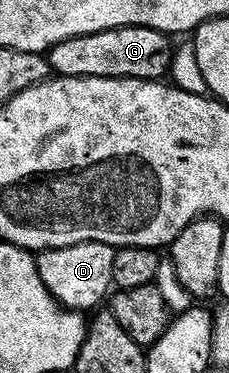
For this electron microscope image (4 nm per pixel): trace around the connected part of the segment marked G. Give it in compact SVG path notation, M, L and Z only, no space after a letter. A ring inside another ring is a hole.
M129 25L119 29L105 29L56 43L48 51L50 68L59 77L135 77L145 81L165 78L175 50L167 34Z

